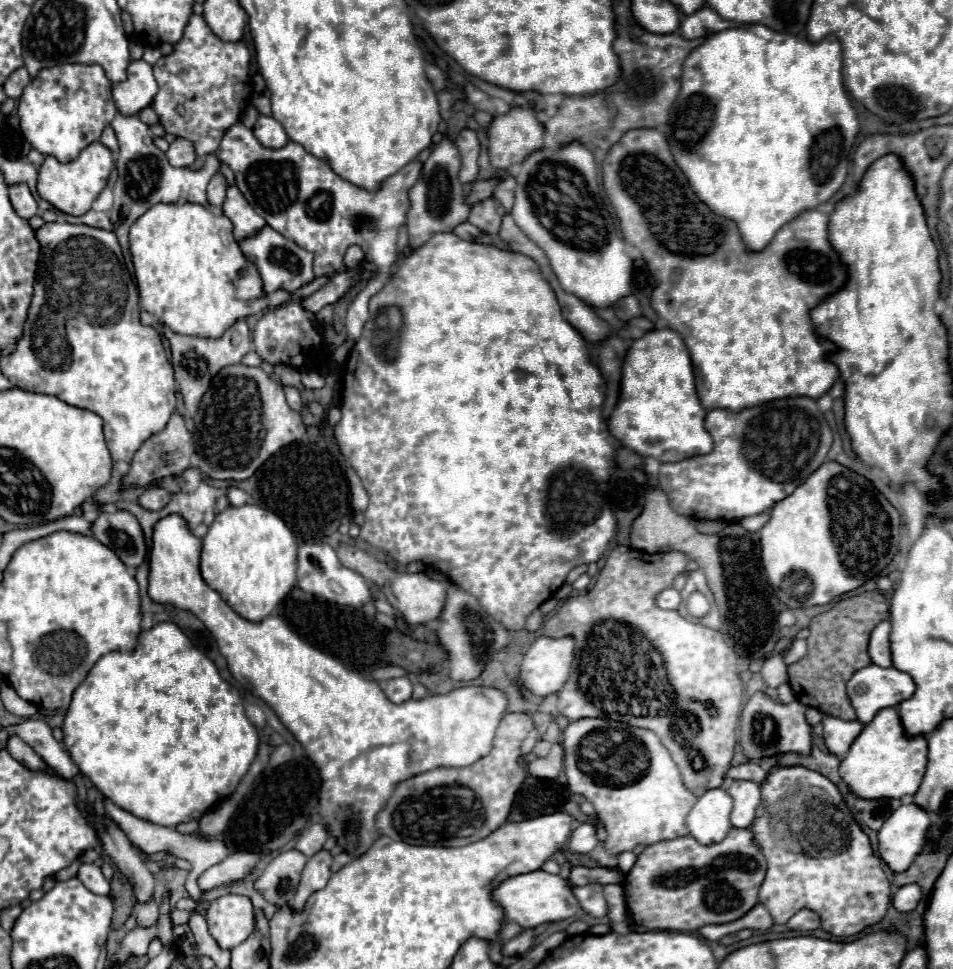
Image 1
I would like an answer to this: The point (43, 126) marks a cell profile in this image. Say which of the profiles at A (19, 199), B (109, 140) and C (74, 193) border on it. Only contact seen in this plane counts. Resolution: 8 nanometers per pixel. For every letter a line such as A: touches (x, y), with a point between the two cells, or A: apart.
A: apart
B: touches (103, 130)
C: touches (76, 157)

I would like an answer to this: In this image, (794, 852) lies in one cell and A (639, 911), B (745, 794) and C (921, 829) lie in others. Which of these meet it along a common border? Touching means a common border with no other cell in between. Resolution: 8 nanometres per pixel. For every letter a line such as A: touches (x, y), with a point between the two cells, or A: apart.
A: touches (765, 861)
B: touches (758, 807)
C: touches (879, 857)

